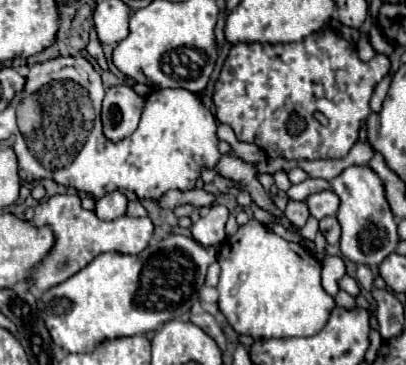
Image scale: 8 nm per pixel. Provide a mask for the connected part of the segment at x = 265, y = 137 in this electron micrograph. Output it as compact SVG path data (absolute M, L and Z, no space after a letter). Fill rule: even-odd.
M319 29L305 41L289 45L239 43L231 47L213 87L215 117L233 127L239 141L255 143L269 159L343 159L357 143L361 123L371 115L369 99L387 73L389 59L385 55L377 53L369 63L363 63L357 57L355 45L331 29ZM315 113L323 113L329 123L321 125L313 117Z

